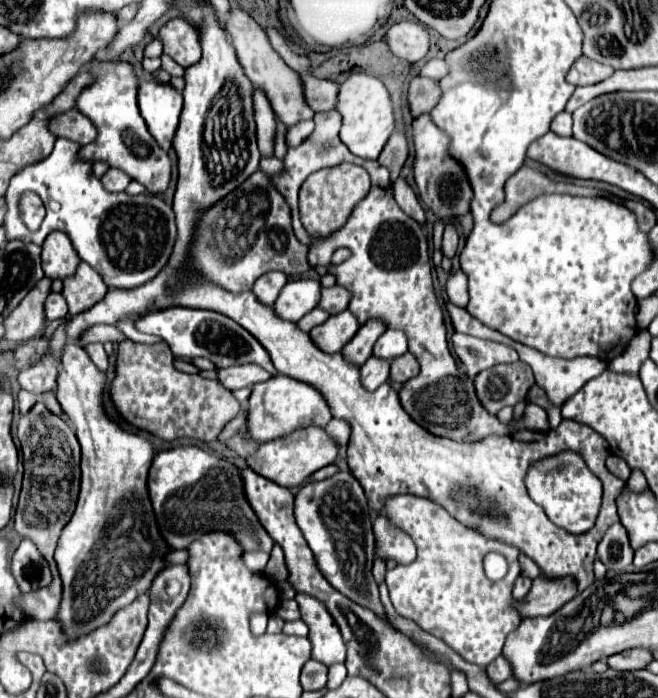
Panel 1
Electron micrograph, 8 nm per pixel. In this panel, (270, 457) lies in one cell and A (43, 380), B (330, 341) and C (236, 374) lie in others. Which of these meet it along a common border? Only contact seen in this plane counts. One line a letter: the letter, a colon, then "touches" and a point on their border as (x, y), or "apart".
A: apart
B: apart
C: apart

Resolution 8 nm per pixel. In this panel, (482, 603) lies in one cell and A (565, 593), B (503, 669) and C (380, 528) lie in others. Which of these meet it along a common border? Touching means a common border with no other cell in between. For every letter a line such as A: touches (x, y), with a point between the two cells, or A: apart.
A: touches (516, 609)
B: touches (493, 660)
C: touches (405, 533)

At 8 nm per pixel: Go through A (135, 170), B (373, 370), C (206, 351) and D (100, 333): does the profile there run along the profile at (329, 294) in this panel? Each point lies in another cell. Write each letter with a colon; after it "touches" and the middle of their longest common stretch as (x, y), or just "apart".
A: apart
B: apart
C: apart
D: apart

